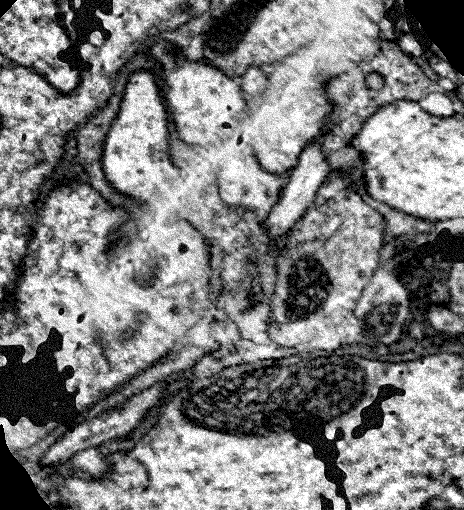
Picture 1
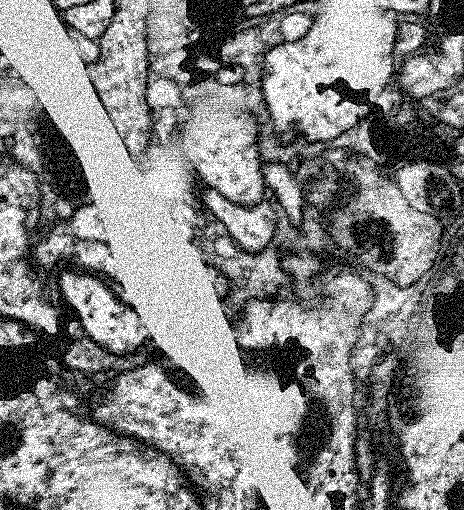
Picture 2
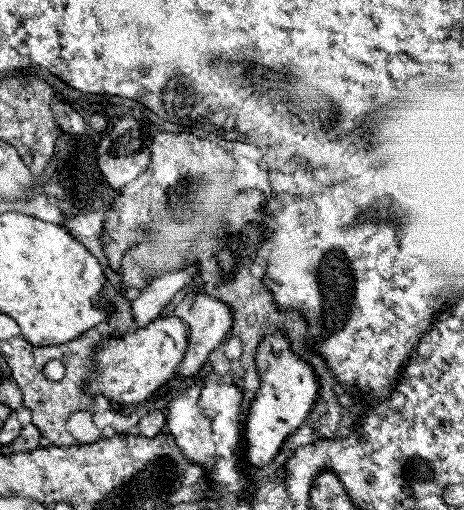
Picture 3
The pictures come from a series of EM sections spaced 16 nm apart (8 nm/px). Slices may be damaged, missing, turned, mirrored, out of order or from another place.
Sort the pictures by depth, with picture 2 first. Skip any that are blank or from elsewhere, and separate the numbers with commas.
2, 3, 1

